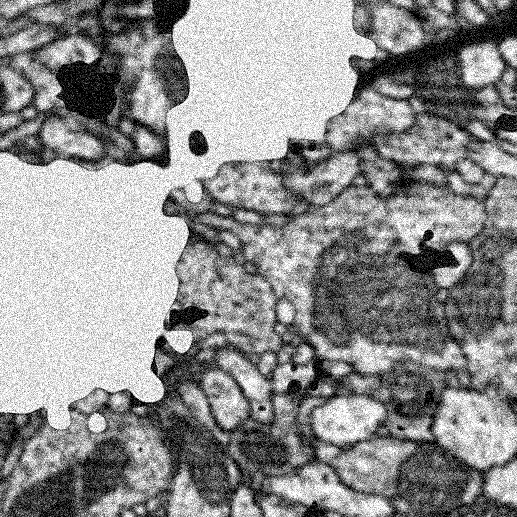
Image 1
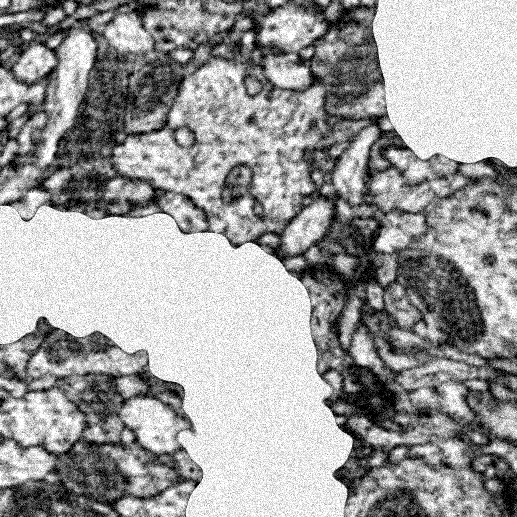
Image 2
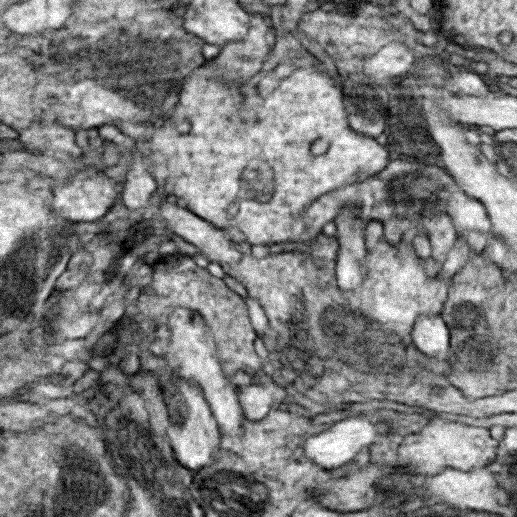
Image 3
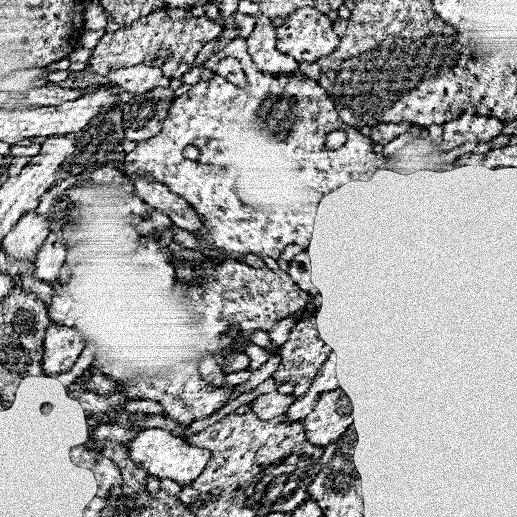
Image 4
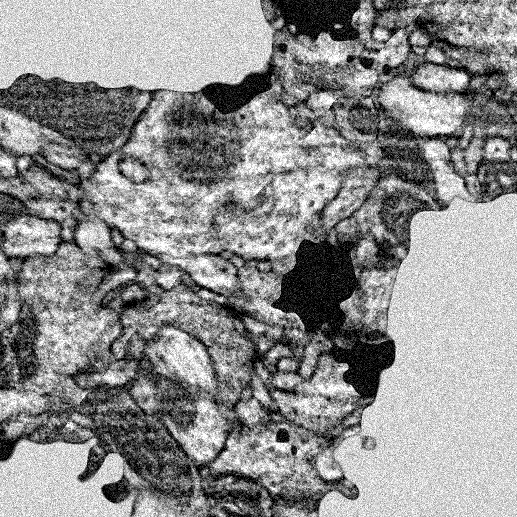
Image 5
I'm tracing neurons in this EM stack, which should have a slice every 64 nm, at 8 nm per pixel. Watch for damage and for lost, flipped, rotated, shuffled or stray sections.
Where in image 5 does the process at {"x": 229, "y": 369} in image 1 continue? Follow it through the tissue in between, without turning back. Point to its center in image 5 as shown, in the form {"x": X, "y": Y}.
{"x": 173, "y": 352}

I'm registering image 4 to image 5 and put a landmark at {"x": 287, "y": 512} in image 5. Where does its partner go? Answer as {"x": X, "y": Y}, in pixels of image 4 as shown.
{"x": 232, "y": 505}

